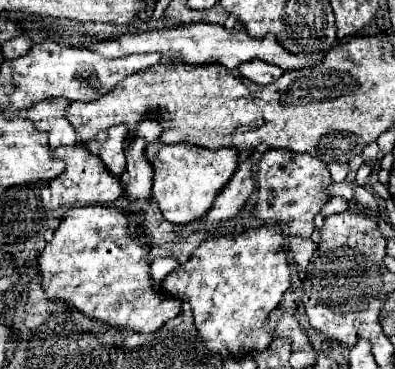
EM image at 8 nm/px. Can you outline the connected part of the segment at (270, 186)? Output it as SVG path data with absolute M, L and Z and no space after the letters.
M270 149L262 155L258 163L258 205L254 215L266 223L280 225L288 235L298 235L308 239L314 231L314 217L320 213L322 205L328 201L326 187L332 177L326 163L308 155L294 153L288 149Z

